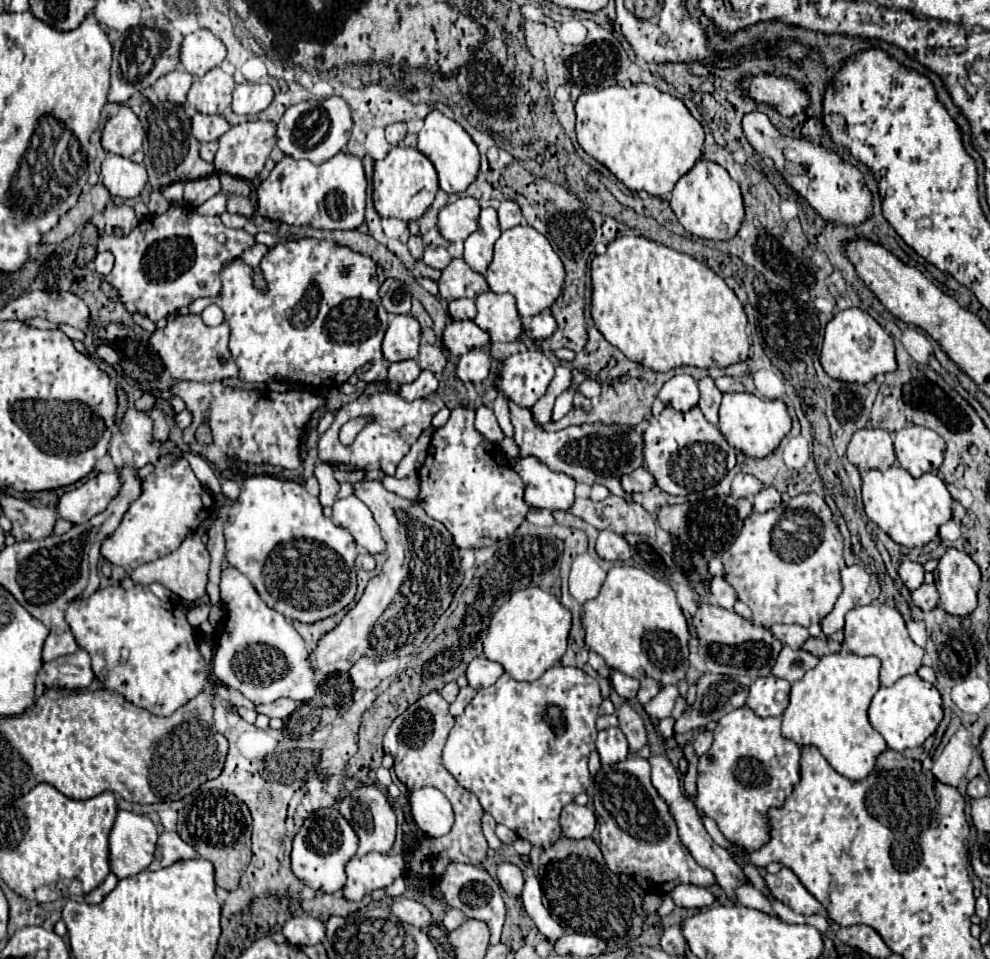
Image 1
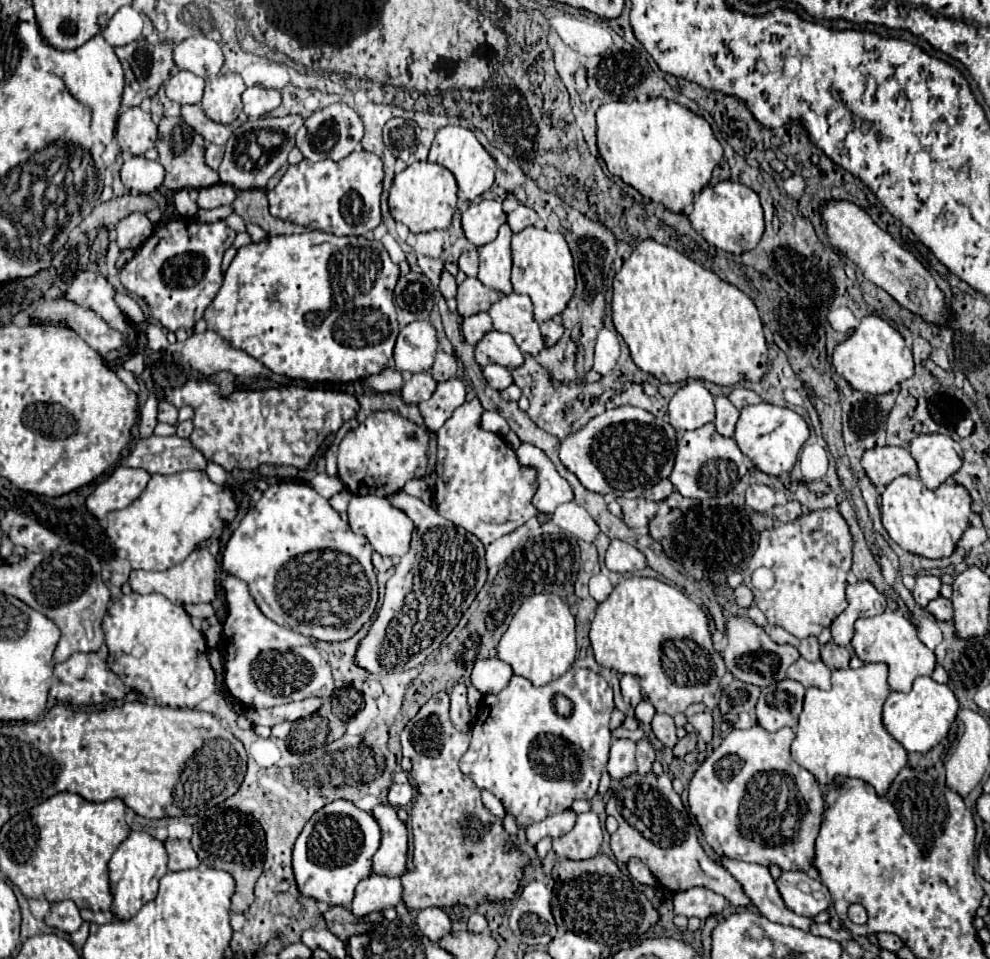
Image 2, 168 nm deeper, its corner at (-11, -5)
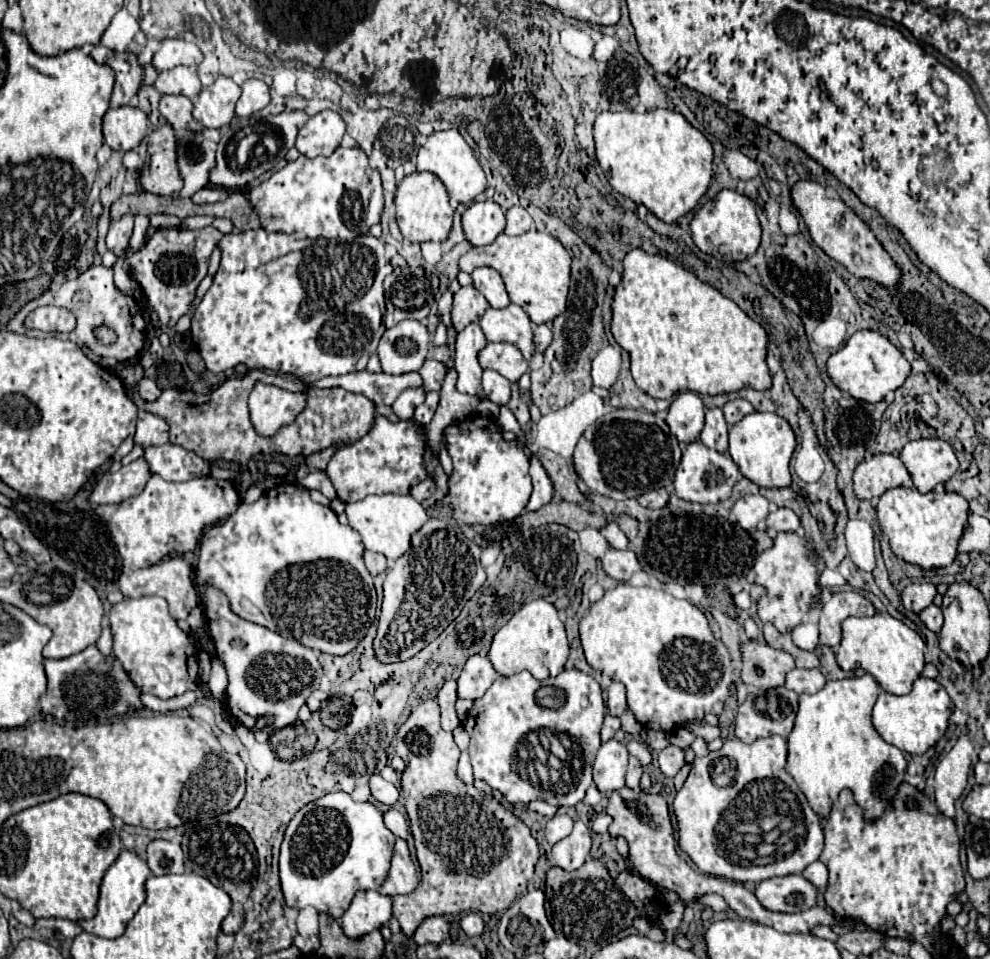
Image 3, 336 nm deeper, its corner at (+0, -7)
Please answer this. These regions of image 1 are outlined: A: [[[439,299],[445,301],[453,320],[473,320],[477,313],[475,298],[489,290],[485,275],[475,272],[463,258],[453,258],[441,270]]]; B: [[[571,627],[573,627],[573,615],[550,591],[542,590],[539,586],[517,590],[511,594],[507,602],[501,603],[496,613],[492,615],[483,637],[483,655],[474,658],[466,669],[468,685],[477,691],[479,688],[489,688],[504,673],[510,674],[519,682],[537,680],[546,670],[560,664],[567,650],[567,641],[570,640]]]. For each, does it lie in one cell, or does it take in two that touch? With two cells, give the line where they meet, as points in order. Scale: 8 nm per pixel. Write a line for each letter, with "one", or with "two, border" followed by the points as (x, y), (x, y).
A: two, border (474, 299), (464, 296), (457, 297), (446, 304)
B: two, border (483, 654), (487, 659), (497, 661), (505, 672)

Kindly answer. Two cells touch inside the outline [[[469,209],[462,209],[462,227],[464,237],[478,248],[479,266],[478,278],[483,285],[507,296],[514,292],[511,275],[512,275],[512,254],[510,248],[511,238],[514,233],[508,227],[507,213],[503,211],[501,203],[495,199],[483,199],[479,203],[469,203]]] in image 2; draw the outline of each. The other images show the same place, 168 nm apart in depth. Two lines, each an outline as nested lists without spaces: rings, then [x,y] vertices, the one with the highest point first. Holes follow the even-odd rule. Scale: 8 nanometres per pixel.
[[[483,199],[479,203],[469,203],[469,209],[462,209],[464,237],[479,248],[495,241],[499,228],[507,222],[507,213],[495,199]]]
[[[505,224],[499,228],[495,241],[478,248],[479,266],[478,278],[483,285],[507,296],[514,292],[512,275],[512,254],[510,248],[514,233]]]

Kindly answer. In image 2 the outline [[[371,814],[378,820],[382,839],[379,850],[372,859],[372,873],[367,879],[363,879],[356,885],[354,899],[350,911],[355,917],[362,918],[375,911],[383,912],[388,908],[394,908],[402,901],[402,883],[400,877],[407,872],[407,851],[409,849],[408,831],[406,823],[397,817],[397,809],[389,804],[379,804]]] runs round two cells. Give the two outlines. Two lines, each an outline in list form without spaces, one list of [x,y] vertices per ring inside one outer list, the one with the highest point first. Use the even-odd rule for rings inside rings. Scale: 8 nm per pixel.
[[[389,804],[377,805],[371,814],[378,820],[382,832],[379,850],[372,859],[372,872],[388,878],[400,878],[408,870],[406,823],[398,819],[397,809]]]
[[[372,872],[367,879],[356,885],[350,911],[355,917],[362,918],[375,911],[383,912],[394,908],[402,901],[400,878],[388,878]]]

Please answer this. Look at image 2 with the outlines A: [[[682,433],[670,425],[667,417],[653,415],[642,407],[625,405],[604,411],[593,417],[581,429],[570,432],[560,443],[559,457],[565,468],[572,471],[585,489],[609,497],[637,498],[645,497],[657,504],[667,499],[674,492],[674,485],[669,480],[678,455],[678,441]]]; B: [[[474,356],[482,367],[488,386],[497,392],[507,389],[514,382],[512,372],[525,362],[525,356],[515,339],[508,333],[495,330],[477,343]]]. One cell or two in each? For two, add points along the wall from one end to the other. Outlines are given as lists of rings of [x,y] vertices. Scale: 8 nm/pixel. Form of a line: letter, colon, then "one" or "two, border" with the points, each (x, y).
A: two, border (668, 479), (664, 478), (656, 482), (646, 489), (643, 495)
B: two, border (482, 368), (489, 363), (495, 363), (505, 366), (512, 371)

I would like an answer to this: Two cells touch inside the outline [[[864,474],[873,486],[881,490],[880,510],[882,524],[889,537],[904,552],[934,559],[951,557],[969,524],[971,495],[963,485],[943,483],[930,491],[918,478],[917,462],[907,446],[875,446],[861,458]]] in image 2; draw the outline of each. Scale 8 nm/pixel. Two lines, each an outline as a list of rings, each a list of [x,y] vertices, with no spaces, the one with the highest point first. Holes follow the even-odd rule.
[[[905,445],[875,446],[865,451],[860,463],[866,477],[880,490],[898,477],[918,477],[917,462]]]
[[[901,476],[881,489],[882,524],[904,552],[934,559],[951,557],[969,524],[972,498],[963,485],[943,483],[930,491],[918,477]]]

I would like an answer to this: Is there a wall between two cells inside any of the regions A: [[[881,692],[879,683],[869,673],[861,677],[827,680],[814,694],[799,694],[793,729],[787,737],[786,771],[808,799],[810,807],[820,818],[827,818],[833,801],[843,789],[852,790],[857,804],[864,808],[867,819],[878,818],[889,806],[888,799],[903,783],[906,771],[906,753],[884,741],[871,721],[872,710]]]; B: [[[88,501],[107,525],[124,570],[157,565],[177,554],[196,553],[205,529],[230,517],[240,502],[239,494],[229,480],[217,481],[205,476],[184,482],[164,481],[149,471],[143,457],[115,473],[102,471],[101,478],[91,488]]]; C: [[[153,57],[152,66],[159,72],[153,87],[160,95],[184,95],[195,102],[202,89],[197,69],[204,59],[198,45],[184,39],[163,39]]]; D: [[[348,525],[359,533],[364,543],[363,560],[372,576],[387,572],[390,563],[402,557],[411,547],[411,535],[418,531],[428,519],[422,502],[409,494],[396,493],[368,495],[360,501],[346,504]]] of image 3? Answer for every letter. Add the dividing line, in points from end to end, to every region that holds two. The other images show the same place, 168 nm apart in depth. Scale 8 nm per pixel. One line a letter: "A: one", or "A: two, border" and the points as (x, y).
A: one
B: two, border (153, 474), (145, 482), (138, 494), (120, 502), (95, 506)
C: two, border (196, 69), (194, 67), (178, 65), (159, 72)
D: two, border (365, 550), (379, 552), (389, 563)

